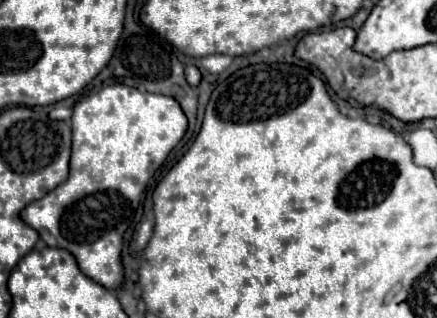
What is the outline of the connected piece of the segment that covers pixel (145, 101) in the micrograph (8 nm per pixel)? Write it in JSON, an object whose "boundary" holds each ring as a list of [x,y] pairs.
{"boundary":[[[121,83],[103,87],[101,91],[77,101],[71,115],[73,143],[71,143],[69,177],[39,201],[29,203],[21,211],[21,219],[27,225],[31,225],[49,247],[67,249],[77,259],[79,269],[87,277],[91,277],[93,281],[101,283],[107,289],[119,287],[123,279],[121,267],[123,233],[133,221],[133,215],[139,207],[139,197],[147,181],[161,167],[161,163],[167,159],[173,147],[181,141],[185,129],[187,117],[173,97],[141,93]]]}

